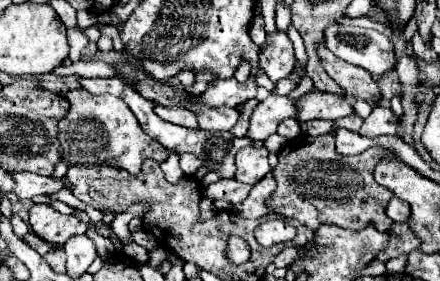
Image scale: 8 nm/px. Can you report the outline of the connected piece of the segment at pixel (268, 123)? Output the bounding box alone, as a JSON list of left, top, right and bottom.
[247,93,297,141]

